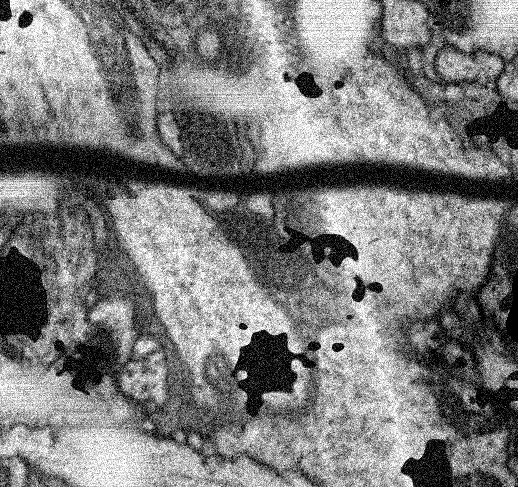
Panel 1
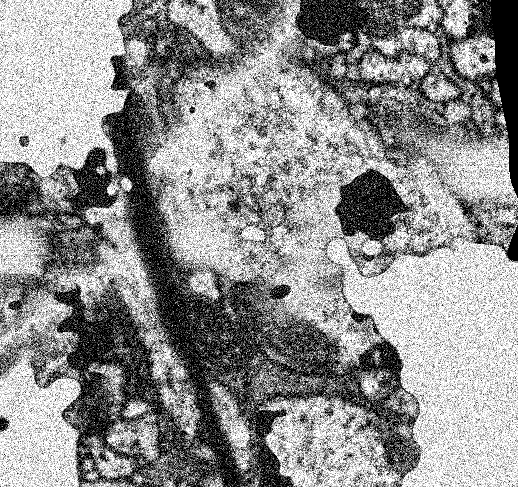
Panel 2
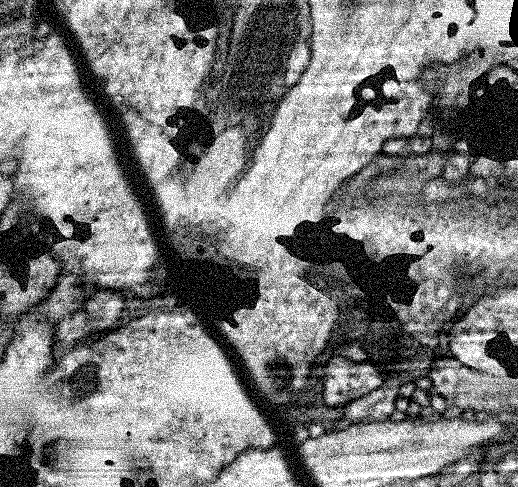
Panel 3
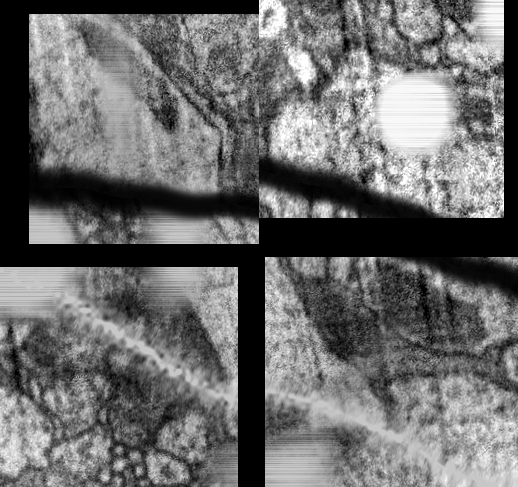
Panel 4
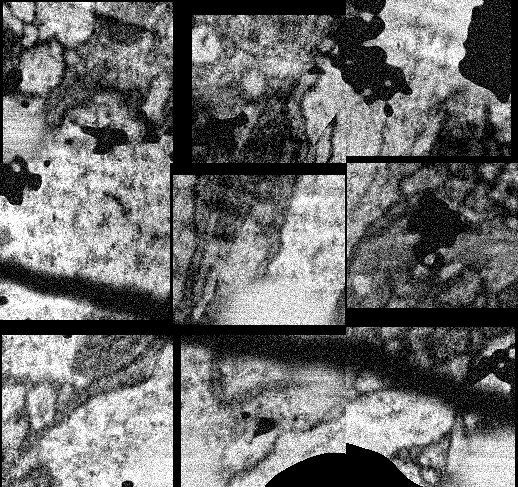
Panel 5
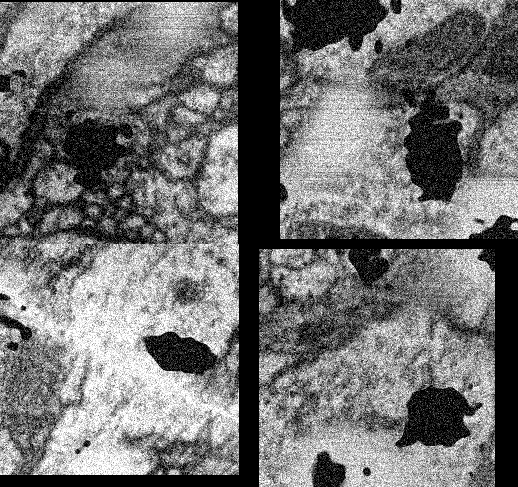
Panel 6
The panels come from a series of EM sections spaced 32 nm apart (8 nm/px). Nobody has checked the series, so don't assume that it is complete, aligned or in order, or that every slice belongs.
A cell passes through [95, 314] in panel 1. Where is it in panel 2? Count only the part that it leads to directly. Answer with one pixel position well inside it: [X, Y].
[107, 374]

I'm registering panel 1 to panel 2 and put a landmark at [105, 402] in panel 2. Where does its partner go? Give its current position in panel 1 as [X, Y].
[113, 343]

